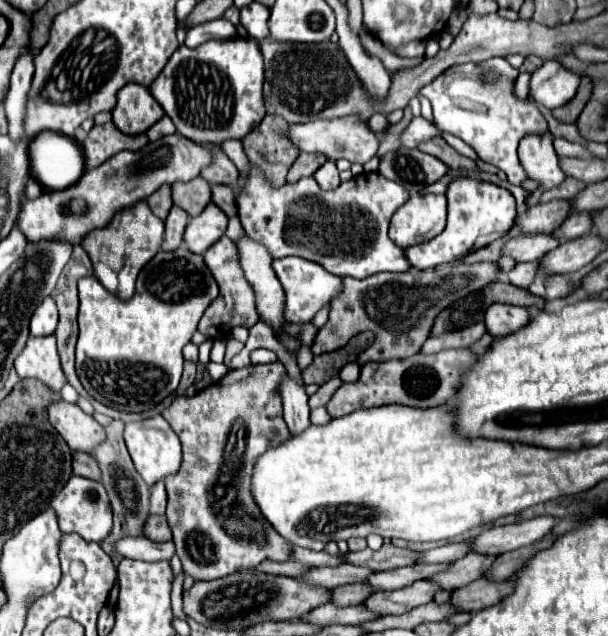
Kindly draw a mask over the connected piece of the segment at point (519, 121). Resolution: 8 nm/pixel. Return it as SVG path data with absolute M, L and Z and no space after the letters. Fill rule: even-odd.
M493 57L479 65L449 67L433 83L425 85L421 95L431 101L435 125L441 131L463 139L485 163L499 167L513 185L519 185L523 179L527 179L527 175L519 163L517 145L521 137L527 135L543 137L547 131L547 121L533 101L517 99L513 95L515 77L517 69L513 69L505 57ZM481 73L491 75L491 81L485 81Z

